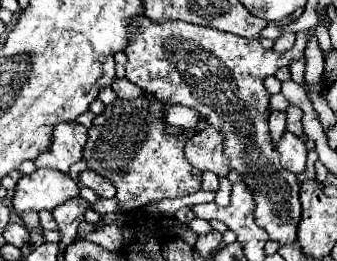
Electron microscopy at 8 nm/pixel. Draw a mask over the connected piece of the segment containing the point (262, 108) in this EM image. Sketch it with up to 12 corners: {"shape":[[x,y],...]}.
{"shape":[[185,21],[135,23],[127,79],[219,129],[255,223],[291,243],[297,175],[281,165],[263,81],[279,55]]}

